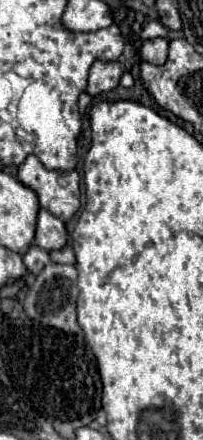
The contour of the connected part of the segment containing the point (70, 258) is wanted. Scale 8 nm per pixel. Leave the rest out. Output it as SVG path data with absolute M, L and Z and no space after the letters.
M65 247L61 250L52 251L50 253L50 258L53 262L56 262L59 264L71 264L71 265L76 264L76 258L75 258L73 249L70 250L69 247L68 249L67 247Z

